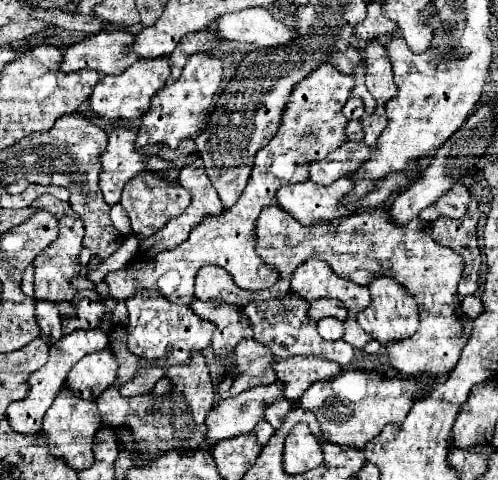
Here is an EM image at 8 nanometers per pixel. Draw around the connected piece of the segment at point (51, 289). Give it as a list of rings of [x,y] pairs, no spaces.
[[[66,215],[60,217],[60,235],[52,247],[44,249],[40,257],[34,261],[34,297],[48,299],[52,303],[56,301],[72,301],[78,293],[76,287],[70,285],[70,281],[80,273],[80,251],[82,251],[82,237],[84,237],[84,223],[78,217]]]

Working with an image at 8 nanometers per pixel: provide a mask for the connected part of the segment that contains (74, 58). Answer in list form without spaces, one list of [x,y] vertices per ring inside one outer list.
[[[102,31],[98,35],[86,37],[66,49],[64,63],[60,65],[60,69],[64,73],[94,69],[102,75],[120,75],[132,63],[144,59],[134,51],[126,51],[126,47],[134,41],[136,35],[130,31]]]

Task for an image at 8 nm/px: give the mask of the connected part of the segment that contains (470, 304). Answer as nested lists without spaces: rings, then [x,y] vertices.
[[[468,295],[468,297],[464,297],[464,299],[462,299],[462,311],[464,311],[466,317],[476,319],[476,315],[480,315],[480,311],[482,311],[480,297],[476,297],[476,295]]]

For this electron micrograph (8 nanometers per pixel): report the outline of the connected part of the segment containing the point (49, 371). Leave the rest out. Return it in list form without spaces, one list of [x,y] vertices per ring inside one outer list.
[[[92,329],[92,331],[74,331],[70,335],[64,335],[64,339],[56,341],[52,347],[50,347],[50,357],[46,361],[44,367],[40,367],[38,371],[34,371],[30,377],[28,377],[28,385],[30,385],[30,391],[26,395],[24,401],[16,401],[16,403],[10,403],[8,407],[8,421],[10,421],[10,427],[16,431],[16,433],[38,433],[40,431],[40,423],[42,423],[42,417],[44,413],[50,409],[50,405],[54,403],[60,387],[64,385],[66,381],[66,375],[68,371],[84,357],[84,355],[90,355],[90,353],[96,353],[96,351],[102,351],[104,347],[108,347],[108,335],[104,331],[98,331],[98,329]]]

